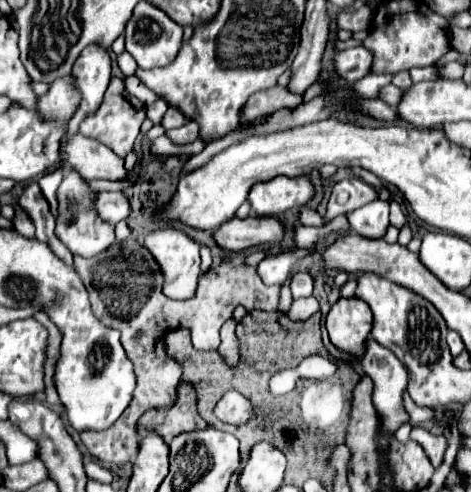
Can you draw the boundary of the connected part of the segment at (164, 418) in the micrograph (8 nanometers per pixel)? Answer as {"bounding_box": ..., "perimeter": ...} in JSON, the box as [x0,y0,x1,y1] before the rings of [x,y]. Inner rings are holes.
{"bounding_box":[139,385,207,441],"perimeter":[[[179,385],[177,393],[179,399],[173,407],[147,411],[139,419],[139,433],[157,433],[169,441],[185,431],[207,427],[207,423],[197,413],[195,389],[191,385]]]}

